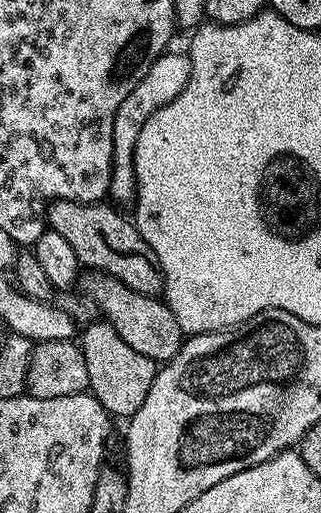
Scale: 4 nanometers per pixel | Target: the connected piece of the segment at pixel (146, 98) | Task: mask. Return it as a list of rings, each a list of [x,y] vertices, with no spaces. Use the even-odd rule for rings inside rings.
[[[166,51],[149,67],[148,74],[137,83],[137,88],[123,98],[119,110],[115,112],[113,123],[113,165],[111,166],[111,182],[109,183],[108,199],[114,205],[132,205],[137,198],[137,179],[135,178],[135,142],[139,142],[139,130],[143,130],[147,118],[155,109],[161,107],[165,100],[174,100],[181,93],[183,86],[191,78],[191,62],[184,51]],[[161,92],[165,92],[161,96]]]

